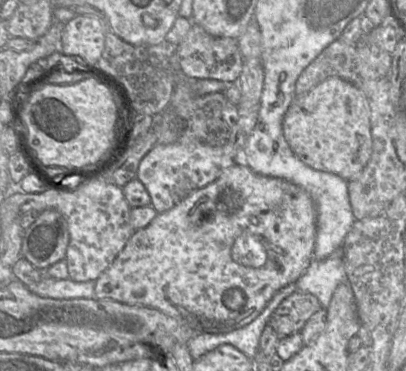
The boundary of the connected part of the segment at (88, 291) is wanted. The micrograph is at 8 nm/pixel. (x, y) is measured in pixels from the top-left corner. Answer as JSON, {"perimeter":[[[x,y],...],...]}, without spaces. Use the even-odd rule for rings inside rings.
{"perimeter":[[[44,272],[44,278],[38,283],[27,285],[34,294],[52,299],[91,299],[95,298],[95,282],[75,282],[70,278],[55,279]]]}

